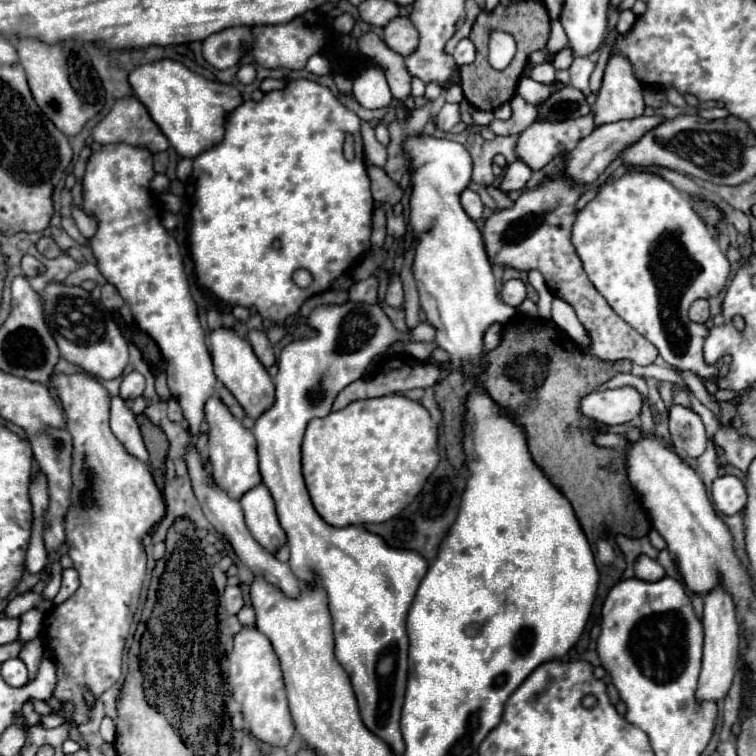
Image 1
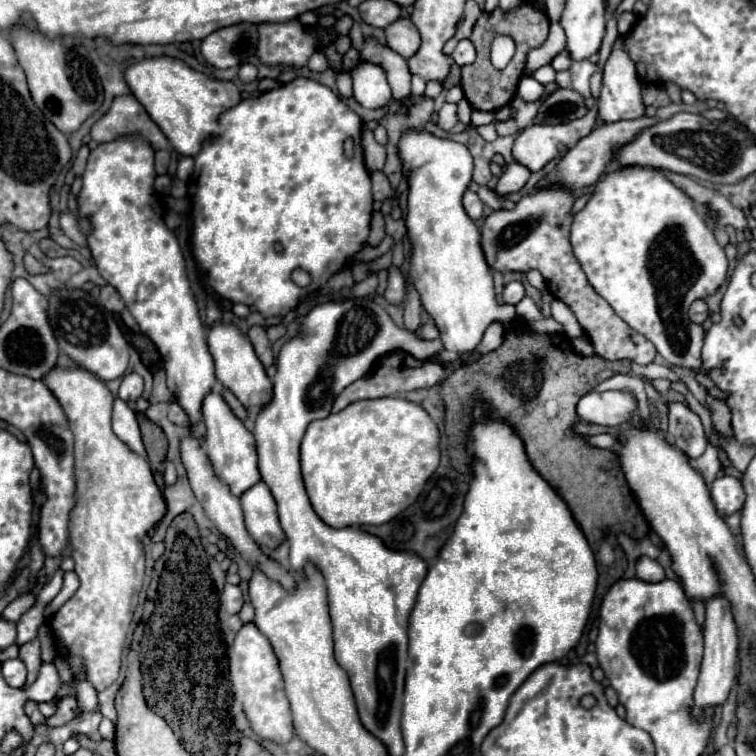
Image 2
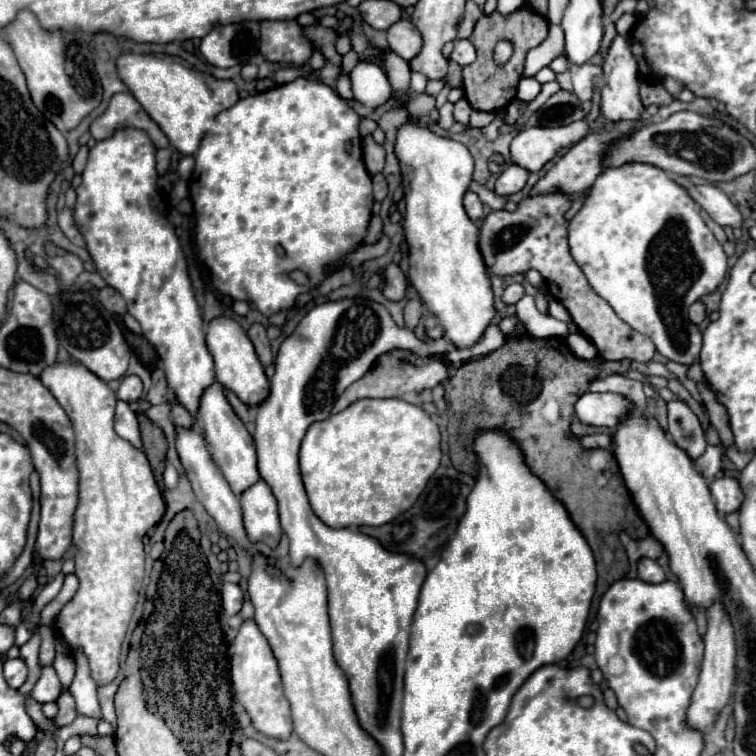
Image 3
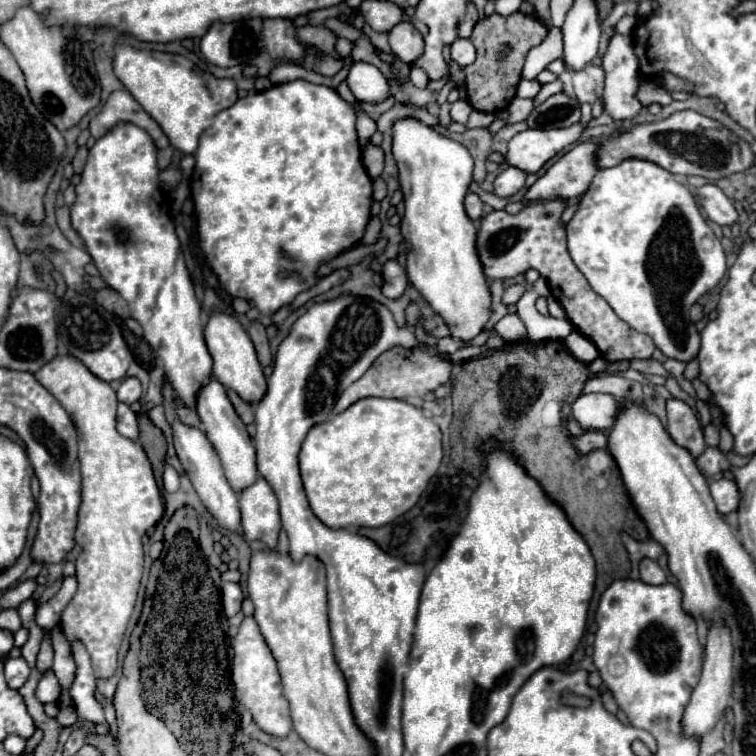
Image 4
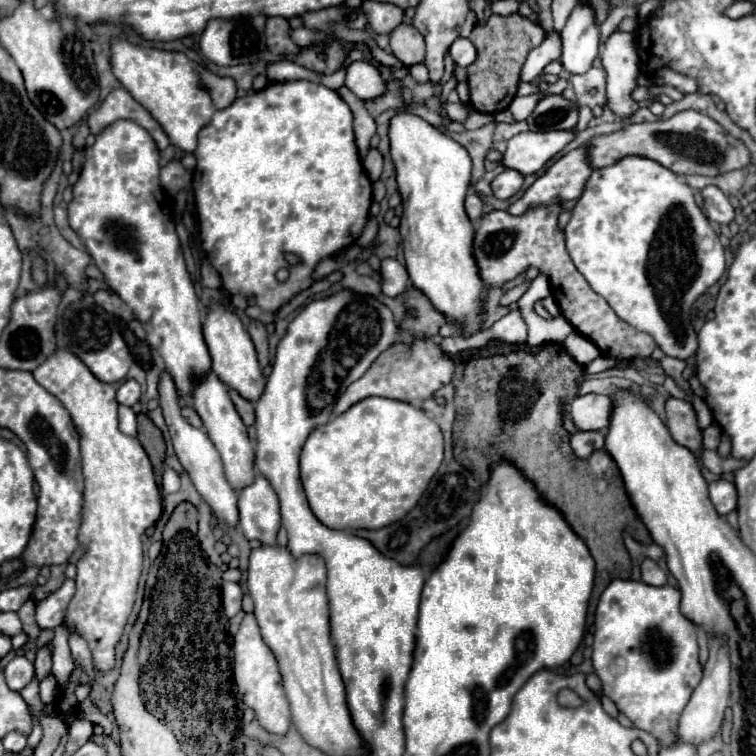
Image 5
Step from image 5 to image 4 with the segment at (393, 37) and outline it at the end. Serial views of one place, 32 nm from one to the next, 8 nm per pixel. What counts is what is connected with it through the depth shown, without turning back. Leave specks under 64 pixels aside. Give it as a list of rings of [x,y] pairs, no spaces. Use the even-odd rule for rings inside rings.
[[[410,22],[396,24],[388,32],[388,42],[390,42],[392,54],[396,54],[406,64],[412,64],[424,52],[424,40]]]

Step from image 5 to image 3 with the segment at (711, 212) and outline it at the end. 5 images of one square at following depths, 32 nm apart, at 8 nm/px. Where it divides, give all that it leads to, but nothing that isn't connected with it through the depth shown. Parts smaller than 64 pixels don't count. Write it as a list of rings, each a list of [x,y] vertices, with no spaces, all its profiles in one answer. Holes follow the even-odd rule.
[[[674,176],[674,180],[688,190],[688,194],[694,198],[694,202],[698,206],[702,206],[714,222],[718,222],[720,226],[742,228],[744,220],[742,220],[740,210],[716,186],[696,186],[686,176]]]

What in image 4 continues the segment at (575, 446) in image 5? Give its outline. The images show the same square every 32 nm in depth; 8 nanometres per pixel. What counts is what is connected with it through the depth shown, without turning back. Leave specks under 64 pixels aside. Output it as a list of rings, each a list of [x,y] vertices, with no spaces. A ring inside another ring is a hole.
[[[584,432],[582,436],[574,438],[574,446],[582,454],[588,454],[596,448],[606,448],[606,444],[608,444],[608,436],[604,432]]]

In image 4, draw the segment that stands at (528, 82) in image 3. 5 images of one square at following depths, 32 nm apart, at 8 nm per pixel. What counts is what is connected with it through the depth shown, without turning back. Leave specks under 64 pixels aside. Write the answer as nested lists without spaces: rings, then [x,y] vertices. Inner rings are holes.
[[[520,80],[516,96],[520,96],[520,98],[534,98],[538,92],[540,92],[540,82],[538,80]]]

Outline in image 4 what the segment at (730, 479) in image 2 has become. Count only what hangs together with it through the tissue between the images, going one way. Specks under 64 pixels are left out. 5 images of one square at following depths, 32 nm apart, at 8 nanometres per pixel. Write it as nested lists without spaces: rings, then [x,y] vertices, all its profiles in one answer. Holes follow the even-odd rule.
[[[718,478],[718,480],[710,482],[710,494],[712,494],[720,514],[730,514],[740,504],[740,490],[738,490],[736,482],[730,478]]]

